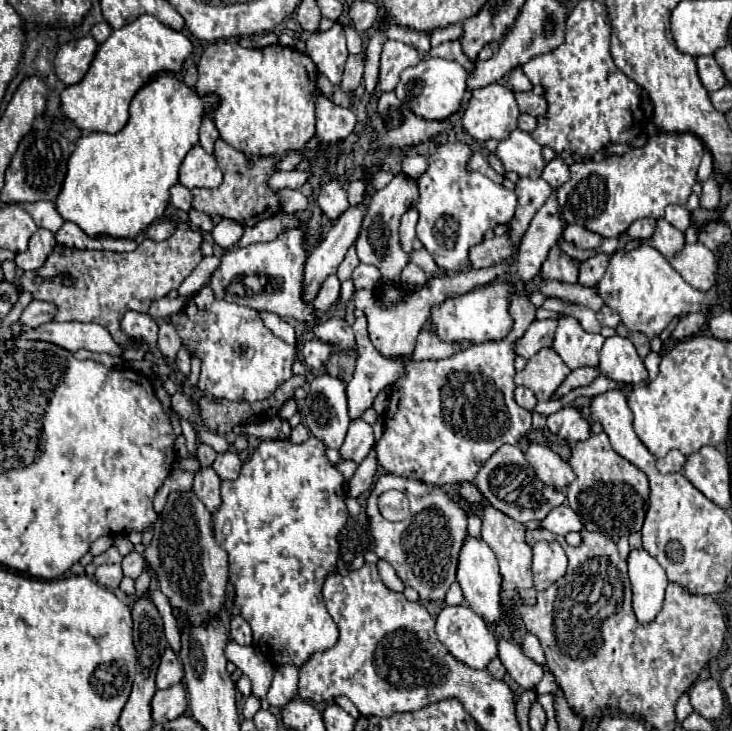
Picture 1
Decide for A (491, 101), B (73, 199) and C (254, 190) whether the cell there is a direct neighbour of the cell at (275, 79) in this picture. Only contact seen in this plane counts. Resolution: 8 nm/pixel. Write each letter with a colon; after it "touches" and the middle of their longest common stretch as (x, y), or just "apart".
A: apart
B: touches (208, 93)
C: touches (233, 146)

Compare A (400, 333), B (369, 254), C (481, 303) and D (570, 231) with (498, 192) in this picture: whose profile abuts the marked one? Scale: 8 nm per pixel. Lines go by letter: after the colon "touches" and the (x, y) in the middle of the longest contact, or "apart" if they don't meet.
A: touches (457, 271)
B: touches (418, 192)
C: apart
D: apart

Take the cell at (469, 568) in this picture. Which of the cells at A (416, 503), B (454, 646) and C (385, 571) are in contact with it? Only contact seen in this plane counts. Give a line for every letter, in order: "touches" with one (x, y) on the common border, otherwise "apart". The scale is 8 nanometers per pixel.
A: touches (458, 557)
B: touches (477, 614)
C: apart

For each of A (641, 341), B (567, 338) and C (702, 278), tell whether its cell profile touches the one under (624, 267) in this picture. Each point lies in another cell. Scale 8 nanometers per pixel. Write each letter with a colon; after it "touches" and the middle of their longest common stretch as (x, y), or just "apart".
A: touches (641, 333)
B: apart
C: touches (687, 281)

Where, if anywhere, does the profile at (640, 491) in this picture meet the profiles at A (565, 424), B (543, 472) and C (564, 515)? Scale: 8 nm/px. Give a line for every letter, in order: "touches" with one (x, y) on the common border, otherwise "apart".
A: touches (581, 440)
B: touches (573, 473)
C: touches (575, 513)

